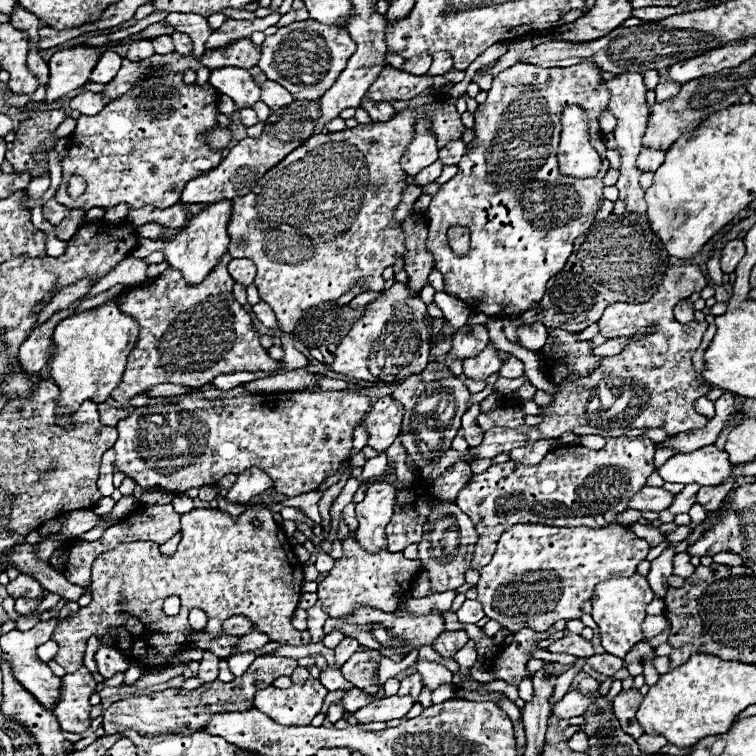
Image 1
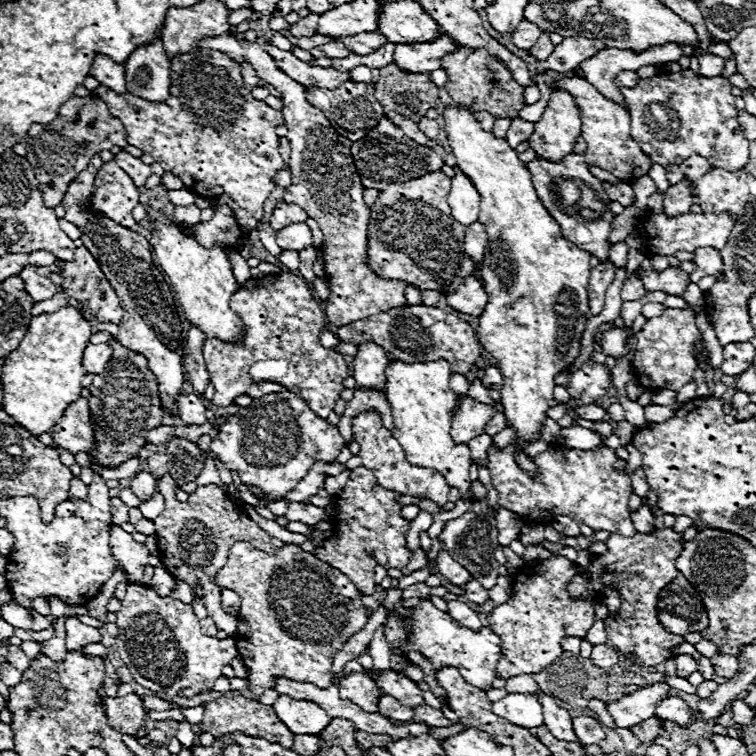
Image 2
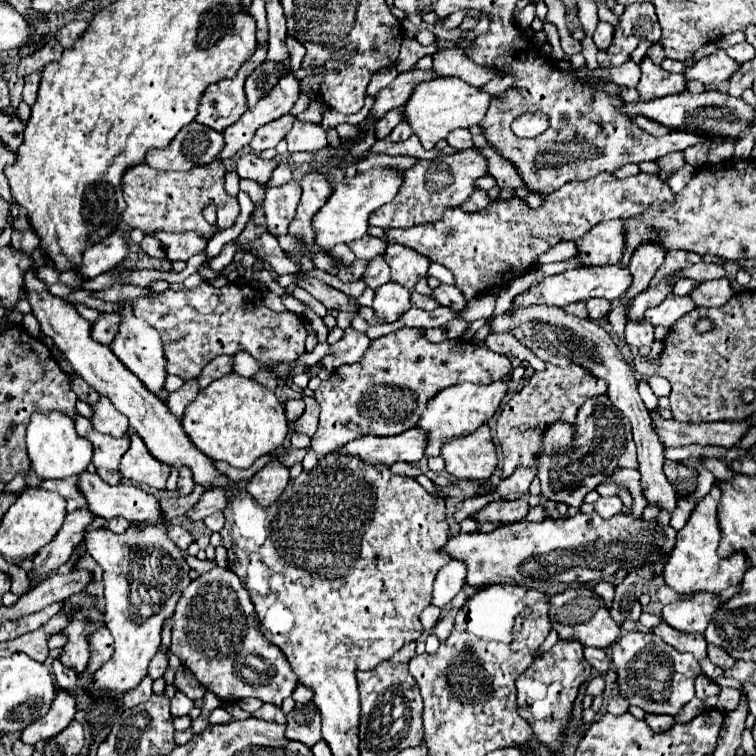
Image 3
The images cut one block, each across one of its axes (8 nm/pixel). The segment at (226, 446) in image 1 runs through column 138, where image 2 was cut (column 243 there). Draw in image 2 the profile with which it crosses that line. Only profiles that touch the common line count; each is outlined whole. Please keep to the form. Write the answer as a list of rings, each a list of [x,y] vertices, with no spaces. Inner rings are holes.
[[[274,392],[266,394],[262,398],[252,400],[250,406],[240,408],[236,414],[228,416],[226,424],[220,428],[216,438],[210,442],[210,452],[228,468],[236,470],[240,474],[240,480],[244,486],[256,486],[260,488],[268,498],[282,498],[286,492],[290,492],[310,470],[310,466],[316,460],[334,460],[338,458],[340,450],[344,446],[344,440],[336,428],[332,428],[326,420],[318,418],[302,398],[298,398],[292,392]]]

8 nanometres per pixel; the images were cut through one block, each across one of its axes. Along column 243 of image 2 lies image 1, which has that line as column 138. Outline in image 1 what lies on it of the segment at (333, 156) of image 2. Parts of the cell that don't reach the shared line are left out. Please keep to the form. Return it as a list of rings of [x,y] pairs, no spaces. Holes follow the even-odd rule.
[[[136,40],[136,42],[130,44],[126,58],[132,60],[132,62],[142,62],[142,60],[154,56],[154,54],[156,52],[154,52],[154,46],[152,46],[152,40]]]

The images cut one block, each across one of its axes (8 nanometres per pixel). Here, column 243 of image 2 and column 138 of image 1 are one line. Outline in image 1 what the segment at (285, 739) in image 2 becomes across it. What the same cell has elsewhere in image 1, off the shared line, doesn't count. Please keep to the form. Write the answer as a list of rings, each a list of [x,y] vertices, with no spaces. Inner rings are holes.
[[[258,656],[250,668],[232,682],[206,682],[196,690],[180,690],[180,688],[168,688],[164,692],[154,692],[148,696],[132,696],[120,702],[114,702],[110,708],[104,710],[104,732],[116,734],[126,728],[132,728],[140,732],[142,736],[160,736],[168,732],[198,732],[202,730],[208,720],[214,714],[220,712],[246,712],[248,708],[254,708],[252,700],[254,694],[262,688],[268,688],[274,684],[280,676],[290,676],[298,668],[298,662],[294,658],[284,656]]]

